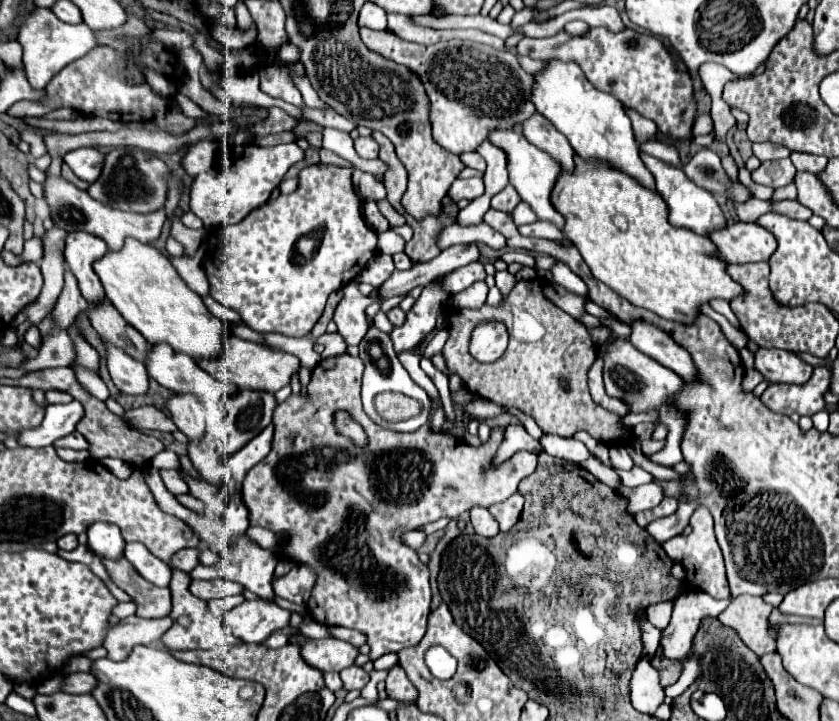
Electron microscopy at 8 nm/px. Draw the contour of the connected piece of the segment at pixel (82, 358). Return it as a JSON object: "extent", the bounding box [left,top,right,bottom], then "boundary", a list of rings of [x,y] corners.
{"extent":[70,325,98,371],"boundary":[[[76,325],[70,327],[70,337],[74,339],[74,345],[76,345],[76,351],[78,351],[78,357],[76,357],[76,361],[72,363],[72,367],[80,363],[80,365],[96,371],[96,369],[98,369],[98,353],[96,353],[94,347],[90,347],[90,345],[80,337],[80,333],[76,331]]]}

